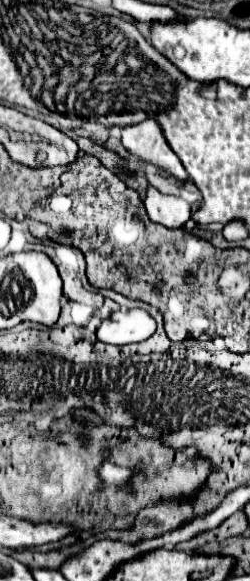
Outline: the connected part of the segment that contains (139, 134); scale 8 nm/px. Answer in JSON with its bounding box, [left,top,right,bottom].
[121,121,189,183]

